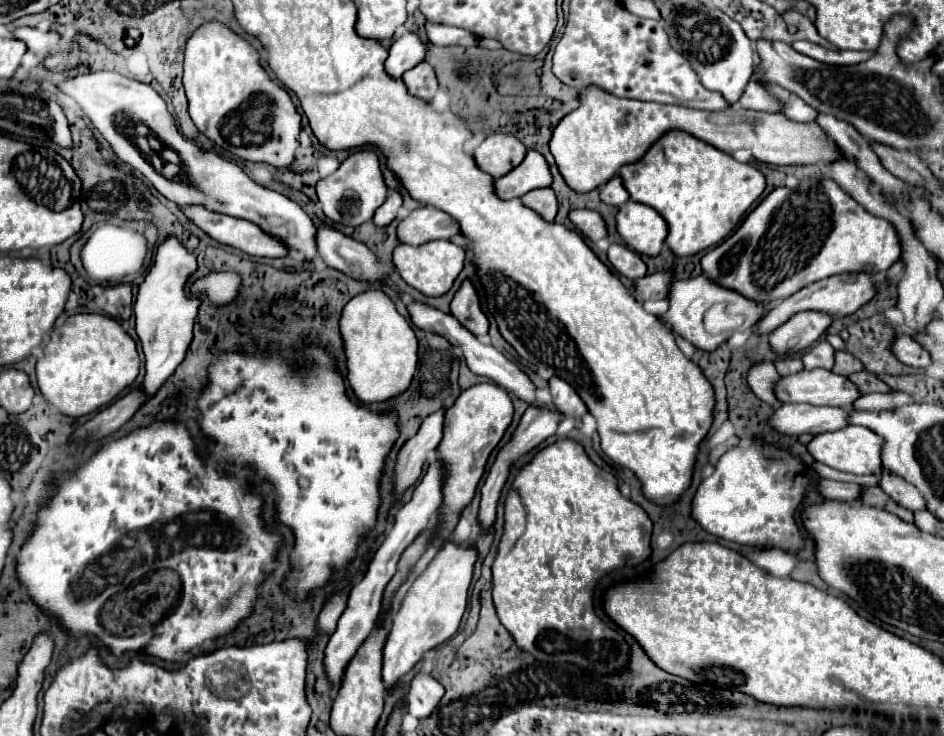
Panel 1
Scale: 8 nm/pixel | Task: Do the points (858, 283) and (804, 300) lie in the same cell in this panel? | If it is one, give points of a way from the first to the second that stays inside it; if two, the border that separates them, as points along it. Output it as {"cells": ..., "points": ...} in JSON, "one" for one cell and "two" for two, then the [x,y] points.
{"cells":"one","points":[[832,302]]}

